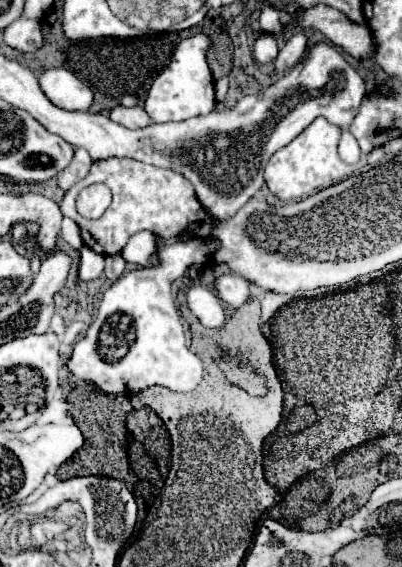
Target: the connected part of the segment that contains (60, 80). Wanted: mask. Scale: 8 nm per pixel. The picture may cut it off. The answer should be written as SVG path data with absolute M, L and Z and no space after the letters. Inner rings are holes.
M49 69L39 77L47 99L65 111L89 111L93 91L67 69Z

